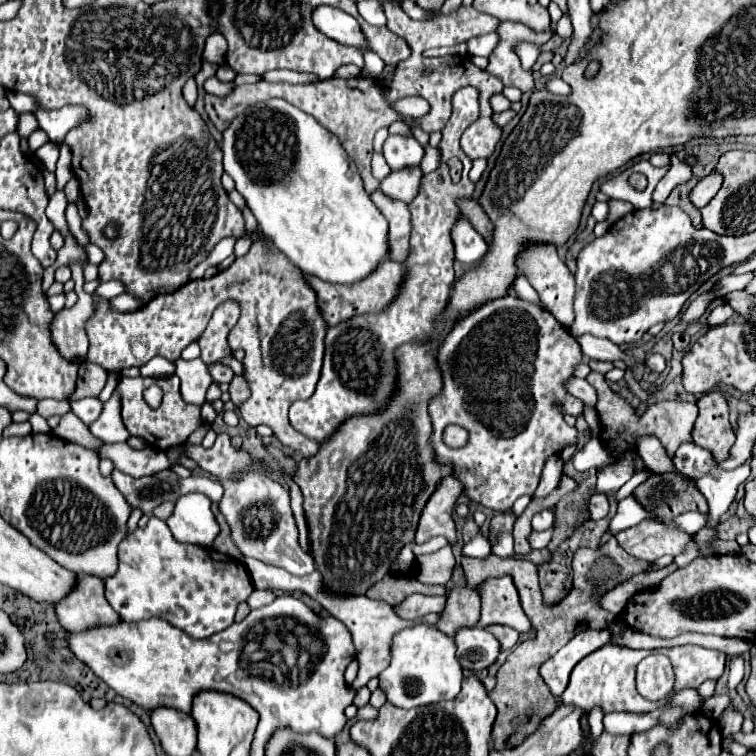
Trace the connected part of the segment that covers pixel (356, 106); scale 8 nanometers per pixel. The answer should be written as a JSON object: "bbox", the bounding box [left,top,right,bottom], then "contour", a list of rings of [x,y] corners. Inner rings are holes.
{"bbox":[206,78,398,194],"contour":[[[328,78],[328,80],[318,80],[312,84],[286,84],[286,82],[258,82],[258,84],[244,84],[244,86],[236,86],[232,94],[224,96],[224,98],[216,98],[216,96],[208,96],[206,94],[206,112],[212,120],[212,124],[222,132],[230,120],[242,112],[242,108],[250,106],[250,100],[270,100],[270,98],[284,98],[290,104],[294,104],[296,108],[312,114],[326,130],[330,130],[332,134],[336,134],[342,142],[342,146],[346,148],[348,156],[356,162],[360,176],[364,180],[364,188],[372,194],[374,190],[380,188],[380,182],[372,176],[372,168],[370,168],[370,158],[372,158],[372,140],[378,128],[382,126],[390,126],[394,120],[398,120],[398,114],[386,104],[382,90],[378,84],[372,82],[370,90],[360,90],[360,88],[352,88],[348,80],[342,78]]]}

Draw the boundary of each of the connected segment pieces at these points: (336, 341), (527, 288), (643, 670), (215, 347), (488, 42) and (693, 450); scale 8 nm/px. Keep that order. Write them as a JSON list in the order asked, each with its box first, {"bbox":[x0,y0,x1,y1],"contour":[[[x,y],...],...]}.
[{"bbox":[290,88,478,442],"contour":[[[462,88],[452,98],[452,118],[442,130],[442,140],[438,144],[440,164],[446,164],[448,158],[458,156],[464,164],[462,180],[454,184],[448,176],[448,166],[438,166],[438,170],[424,174],[420,182],[420,194],[408,204],[412,216],[412,234],[410,234],[410,254],[406,262],[408,274],[400,284],[400,294],[384,308],[380,314],[360,314],[340,326],[332,326],[326,332],[324,344],[324,366],[318,380],[316,392],[306,402],[294,402],[290,406],[290,424],[300,430],[304,436],[324,442],[336,428],[354,414],[372,414],[392,394],[396,382],[396,364],[394,350],[406,342],[422,340],[434,324],[434,318],[442,314],[448,304],[450,288],[454,282],[454,248],[450,230],[460,214],[456,200],[472,196],[474,184],[468,178],[472,168],[472,158],[468,158],[460,148],[460,136],[478,118],[478,92],[474,88]]]},{"bbox":[514,276,546,310],"contour":[[[518,276],[518,278],[516,278],[516,282],[514,282],[514,292],[516,292],[520,298],[524,298],[526,302],[534,302],[534,306],[538,306],[540,310],[546,310],[546,306],[540,302],[536,290],[530,286],[530,282],[528,282],[524,276]]]},{"bbox":[636,654,675,700],"contour":[[[650,654],[638,664],[636,684],[638,692],[646,700],[658,700],[666,697],[674,686],[675,675],[672,665],[662,654]]]},{"bbox":[198,302,240,364],"contour":[[[224,302],[222,306],[218,306],[214,310],[208,328],[204,330],[204,334],[198,340],[198,344],[202,348],[202,360],[206,364],[212,364],[216,360],[232,354],[226,338],[228,338],[230,328],[238,322],[238,318],[240,318],[238,302]]]},{"bbox":[468,32,498,56],"contour":[[[492,32],[492,34],[486,34],[486,36],[478,36],[478,38],[472,38],[468,42],[468,48],[470,48],[470,56],[490,56],[492,54],[492,44],[498,42],[498,34]]]},{"bbox":[674,444,750,528],"contour":[[[682,444],[678,450],[676,450],[676,456],[674,456],[674,466],[696,480],[698,484],[698,490],[704,494],[704,498],[708,500],[708,506],[710,506],[710,512],[708,512],[708,522],[706,522],[706,528],[716,528],[720,524],[720,518],[728,512],[734,496],[736,496],[736,488],[750,476],[750,466],[742,464],[740,468],[736,468],[734,472],[726,472],[722,470],[716,460],[712,458],[712,454],[704,448],[698,448],[696,444]]]}]

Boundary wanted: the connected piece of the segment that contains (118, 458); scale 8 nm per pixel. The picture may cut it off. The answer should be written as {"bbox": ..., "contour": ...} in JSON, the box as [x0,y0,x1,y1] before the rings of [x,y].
{"bbox":[98,444,172,478],"contour":[[[104,444],[98,454],[110,458],[118,470],[134,478],[152,476],[172,466],[164,450],[154,450],[150,446],[146,446],[144,450],[134,450],[128,444]]]}

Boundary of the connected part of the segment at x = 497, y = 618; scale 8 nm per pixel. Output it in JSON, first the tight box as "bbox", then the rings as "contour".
{"bbox":[478,578,532,632],"contour":[[[486,578],[480,584],[480,598],[482,598],[482,614],[478,620],[480,628],[490,624],[504,624],[516,628],[518,632],[528,632],[532,628],[528,616],[524,614],[516,586],[512,578]]]}

